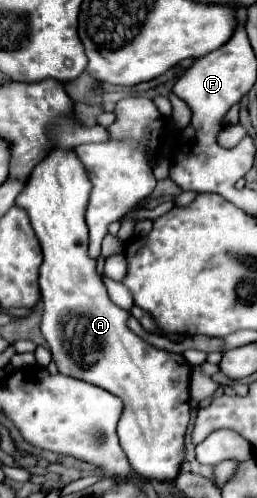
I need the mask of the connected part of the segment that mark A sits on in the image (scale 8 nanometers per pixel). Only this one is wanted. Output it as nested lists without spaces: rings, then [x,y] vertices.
[[[53,148],[31,172],[27,186],[17,196],[17,206],[25,208],[33,230],[43,248],[43,264],[39,274],[41,296],[45,302],[41,332],[51,348],[57,370],[65,376],[89,382],[93,386],[101,386],[107,392],[119,396],[125,404],[123,416],[117,426],[117,436],[123,452],[127,454],[129,464],[147,478],[157,478],[163,482],[171,482],[179,474],[179,466],[183,462],[183,438],[189,426],[189,374],[191,366],[181,354],[173,354],[167,350],[159,350],[139,338],[129,330],[127,318],[129,312],[115,306],[107,294],[107,288],[101,282],[95,266],[97,262],[87,256],[87,224],[85,224],[85,208],[89,202],[91,182],[83,162],[75,156],[75,150]]]

